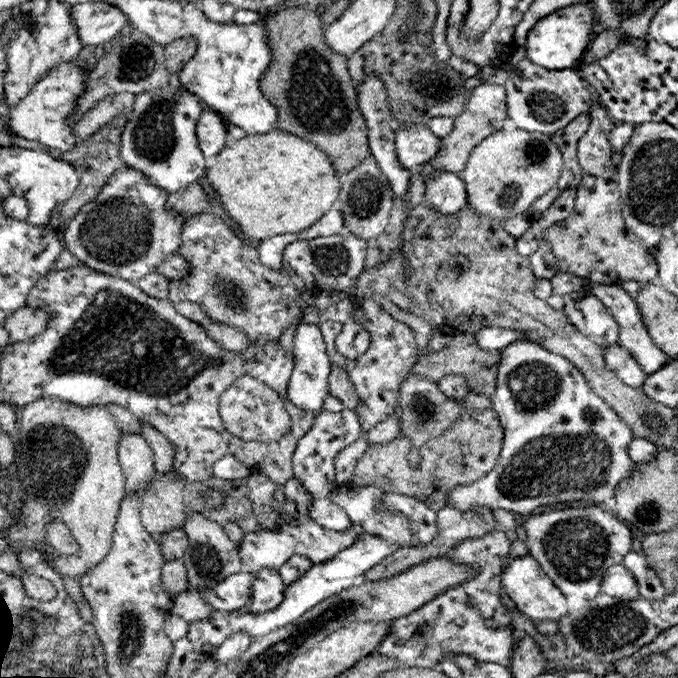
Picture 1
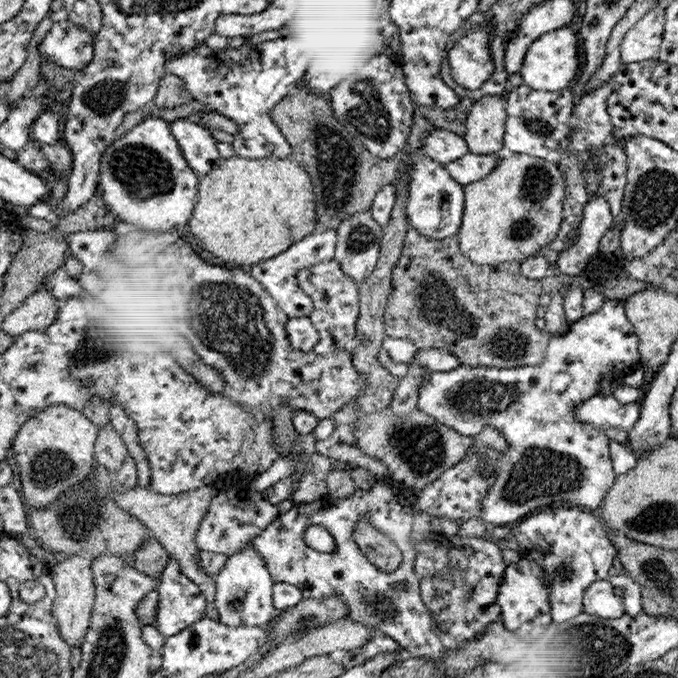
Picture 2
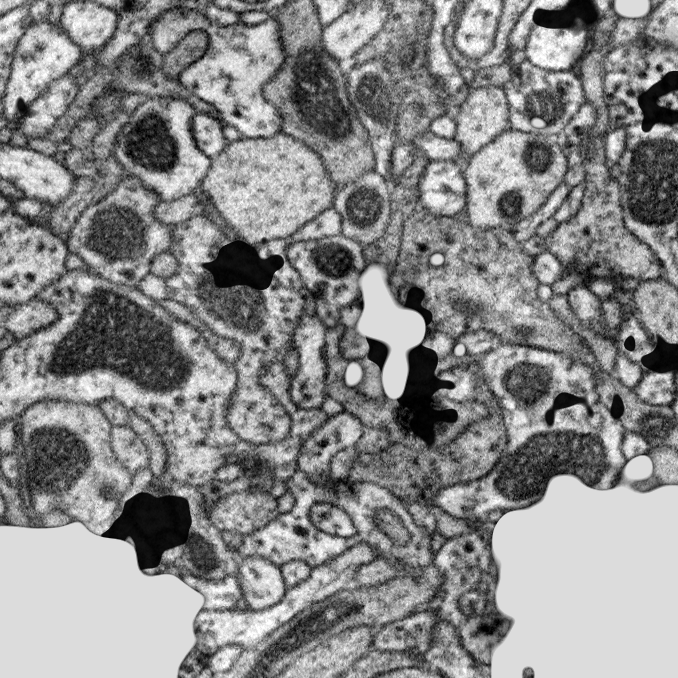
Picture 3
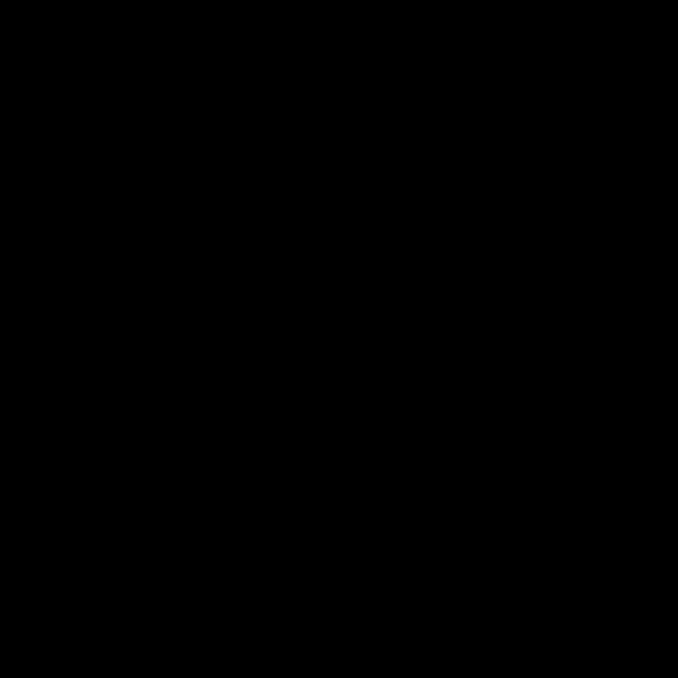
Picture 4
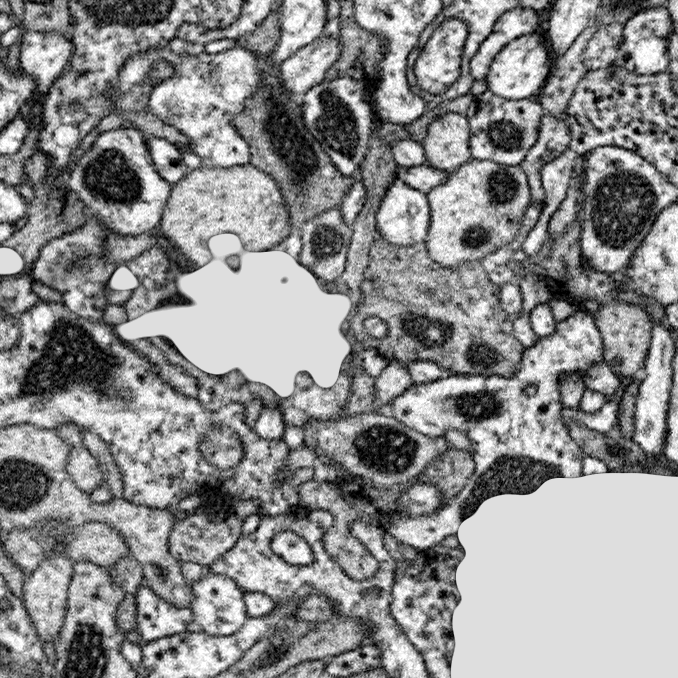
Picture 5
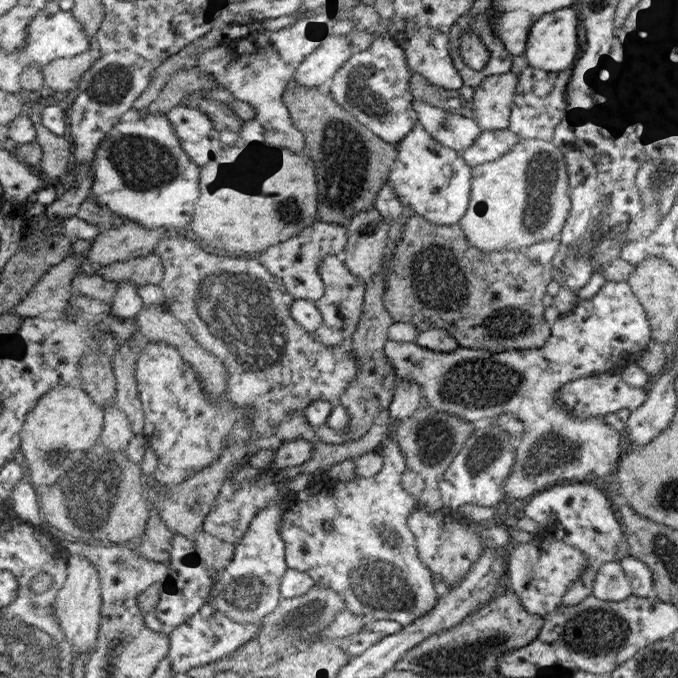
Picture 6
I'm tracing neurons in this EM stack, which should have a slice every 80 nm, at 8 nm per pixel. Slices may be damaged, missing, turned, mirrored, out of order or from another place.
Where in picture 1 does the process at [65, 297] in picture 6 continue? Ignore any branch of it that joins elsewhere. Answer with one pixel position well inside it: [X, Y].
[25, 323]

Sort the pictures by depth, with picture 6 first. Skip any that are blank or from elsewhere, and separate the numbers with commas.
6, 2, 5, 3, 1

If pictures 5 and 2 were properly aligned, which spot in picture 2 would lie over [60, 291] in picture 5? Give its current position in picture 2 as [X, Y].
[92, 278]

